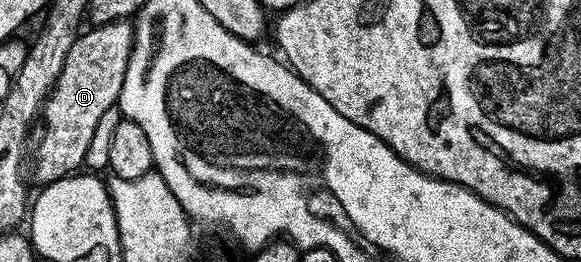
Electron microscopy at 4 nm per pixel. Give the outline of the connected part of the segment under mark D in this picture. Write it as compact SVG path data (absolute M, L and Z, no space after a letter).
M130 22L101 23L84 30L69 57L65 57L65 69L57 77L55 88L43 102L41 123L43 132L35 147L35 179L46 185L78 172L84 166L83 158L89 149L89 140L101 121L101 116L116 106L125 85L125 69L129 65L131 50L135 44L135 29Z

